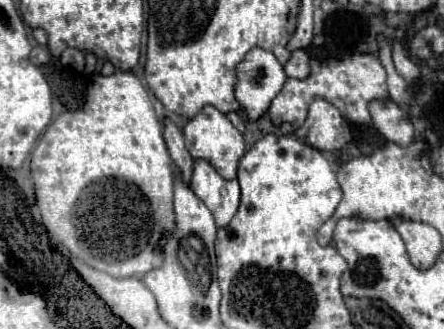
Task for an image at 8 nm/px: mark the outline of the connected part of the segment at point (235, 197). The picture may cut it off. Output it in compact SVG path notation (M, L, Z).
M195 160L191 188L195 196L211 210L217 228L231 222L239 208L239 184L235 178L225 180L207 160Z

